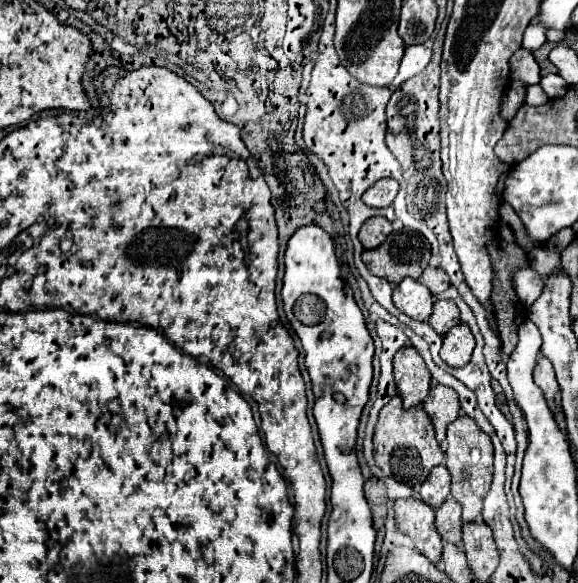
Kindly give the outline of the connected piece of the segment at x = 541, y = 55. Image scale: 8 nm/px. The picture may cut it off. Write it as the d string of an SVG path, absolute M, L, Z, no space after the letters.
M547 42L543 48L539 48L539 50L535 50L535 60L537 60L537 64L541 66L541 76L547 76L547 64L549 64L549 60L547 60L547 54L549 54L549 50L553 48L555 44L553 42Z

